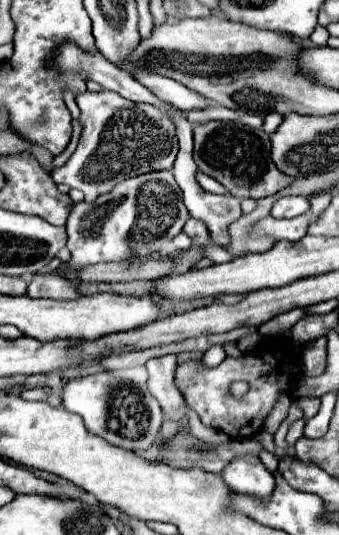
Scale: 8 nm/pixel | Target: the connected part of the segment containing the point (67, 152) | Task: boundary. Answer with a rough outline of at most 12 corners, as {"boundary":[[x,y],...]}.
{"boundary":[[74,121],[70,145],[54,157],[52,167],[60,167],[74,153],[80,137],[80,121]]}

